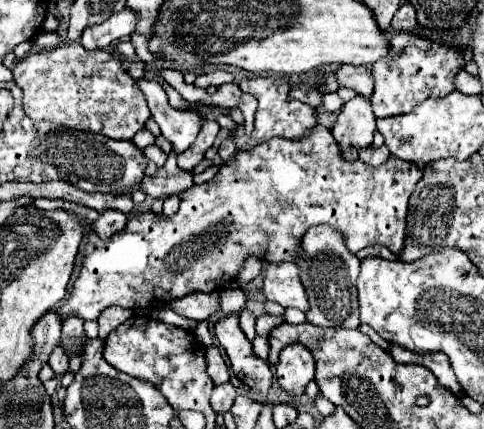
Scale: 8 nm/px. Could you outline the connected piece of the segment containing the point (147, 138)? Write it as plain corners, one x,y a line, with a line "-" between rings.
144,127
144,129
140,129
134,137
132,137
132,143
136,143
140,149
144,149
144,147
148,147
148,145
152,145
156,139
154,139
154,135

